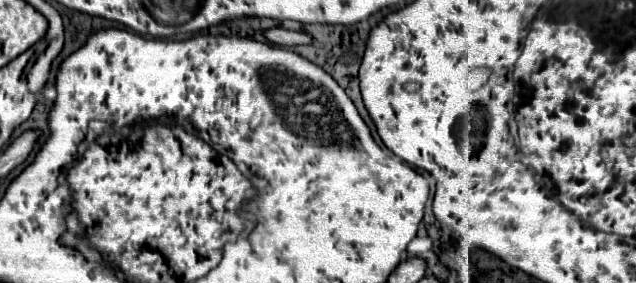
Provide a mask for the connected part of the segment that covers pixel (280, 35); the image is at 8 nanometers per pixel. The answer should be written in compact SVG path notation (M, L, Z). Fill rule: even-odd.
M284 28L266 30L266 38L274 44L280 44L280 46L296 46L296 44L312 44L314 42L314 38L306 32L290 32Z

